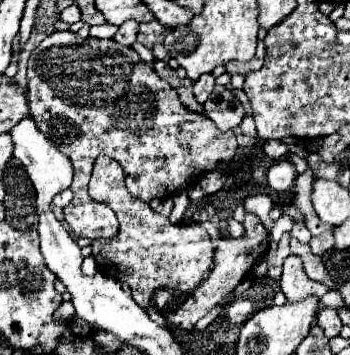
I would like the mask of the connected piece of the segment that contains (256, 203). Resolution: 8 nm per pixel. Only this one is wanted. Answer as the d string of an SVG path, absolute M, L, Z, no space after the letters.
M261 193L259 195L251 195L251 197L245 199L243 205L245 205L245 211L251 211L251 213L261 217L265 228L272 227L273 221L269 219L269 213L273 209L273 201L271 201L269 195L261 195Z

